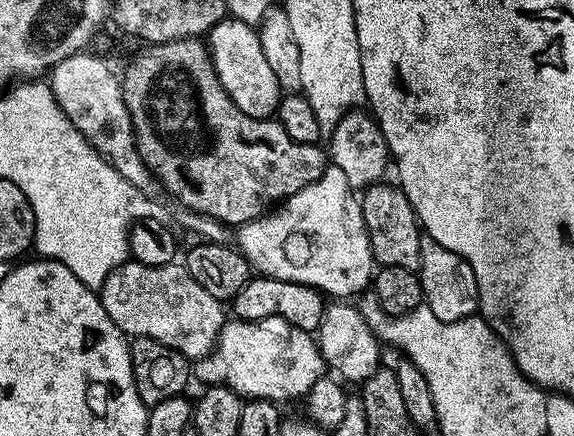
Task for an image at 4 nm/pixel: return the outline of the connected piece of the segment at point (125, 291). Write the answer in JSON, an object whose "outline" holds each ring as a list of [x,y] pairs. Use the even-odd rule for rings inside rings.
{"outline":[[[129,261],[115,267],[98,289],[100,304],[125,336],[150,337],[178,349],[190,361],[212,352],[226,322],[221,300],[210,297],[179,262],[151,267]]]}

